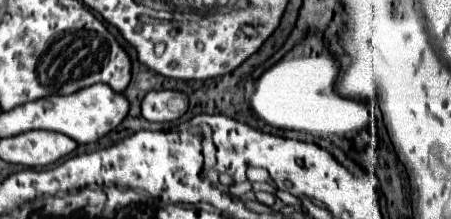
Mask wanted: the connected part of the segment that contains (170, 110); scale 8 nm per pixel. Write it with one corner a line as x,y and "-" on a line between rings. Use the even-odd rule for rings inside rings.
150,91
142,99
142,117
148,121
164,123
164,121
176,121
188,111
188,97
182,91

